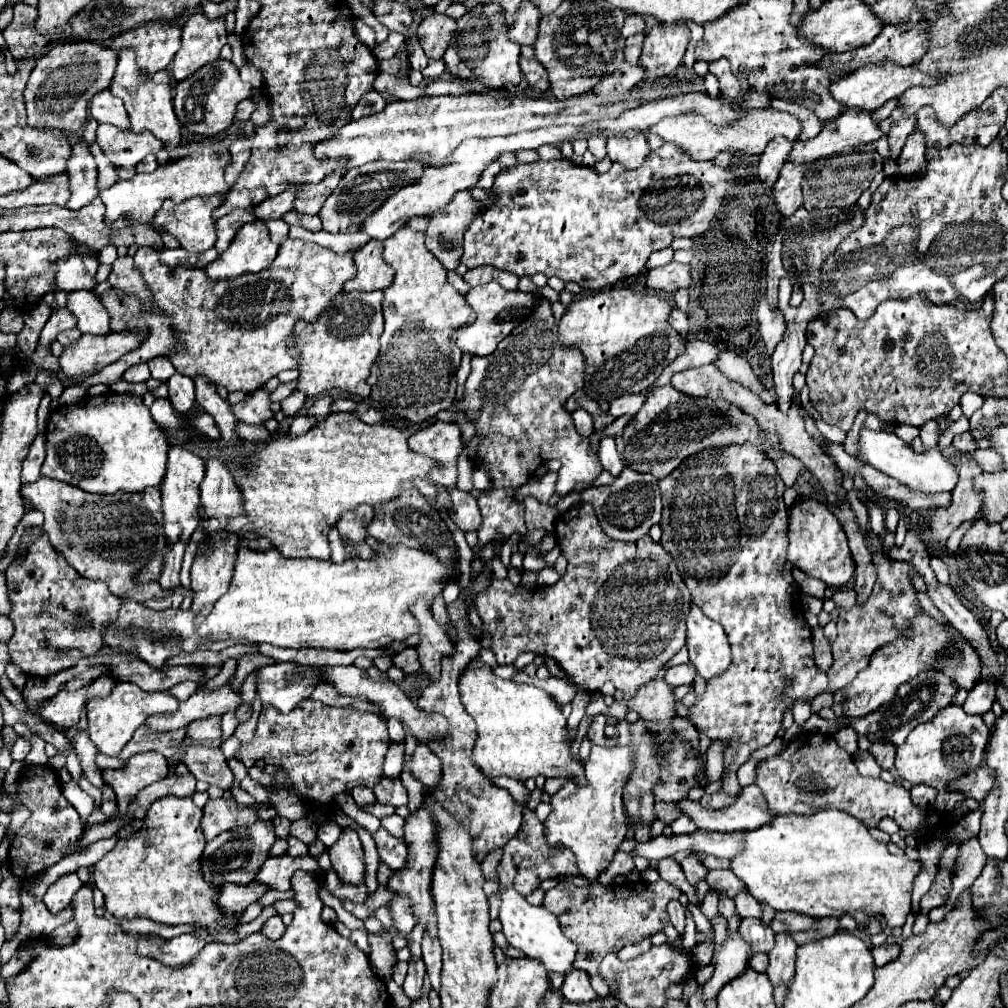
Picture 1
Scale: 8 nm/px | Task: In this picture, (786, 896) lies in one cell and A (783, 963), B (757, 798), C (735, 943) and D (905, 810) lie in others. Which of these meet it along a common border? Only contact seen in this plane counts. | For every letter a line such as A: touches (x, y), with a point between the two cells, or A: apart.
A: apart
B: touches (761, 825)
C: apart
D: touches (823, 809)

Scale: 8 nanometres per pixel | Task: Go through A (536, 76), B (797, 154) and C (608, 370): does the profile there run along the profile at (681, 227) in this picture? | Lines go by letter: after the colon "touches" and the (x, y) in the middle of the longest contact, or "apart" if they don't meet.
A: apart
B: apart
C: touches (602, 288)

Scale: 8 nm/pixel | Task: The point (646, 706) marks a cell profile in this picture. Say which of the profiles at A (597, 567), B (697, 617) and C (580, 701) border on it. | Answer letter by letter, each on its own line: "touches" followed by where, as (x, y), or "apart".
A: touches (639, 687)
B: apart
C: apart

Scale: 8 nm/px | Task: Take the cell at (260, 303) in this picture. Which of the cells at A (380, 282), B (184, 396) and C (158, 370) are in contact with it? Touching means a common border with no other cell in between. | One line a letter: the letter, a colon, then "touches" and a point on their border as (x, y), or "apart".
A: touches (356, 271)
B: touches (184, 374)
C: touches (172, 363)

